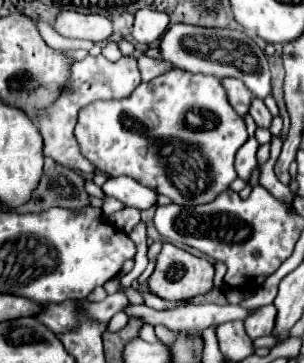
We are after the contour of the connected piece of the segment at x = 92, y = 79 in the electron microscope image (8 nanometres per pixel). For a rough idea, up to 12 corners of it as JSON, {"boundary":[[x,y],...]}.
{"boundary":[[86,56],[72,66],[56,108],[40,116],[44,156],[92,174],[74,136],[78,112],[128,98],[136,58]]}

